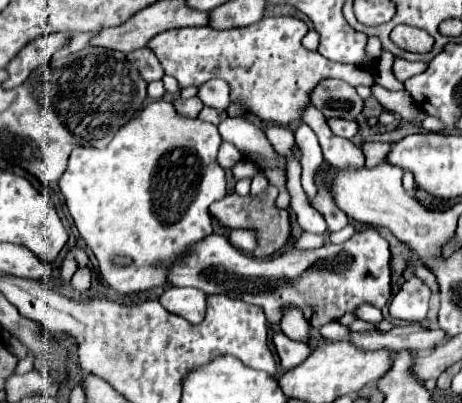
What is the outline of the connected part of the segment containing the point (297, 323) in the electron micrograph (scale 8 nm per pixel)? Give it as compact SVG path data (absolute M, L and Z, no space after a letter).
M286 310L286 318L282 320L280 330L292 340L302 340L306 344L312 340L312 328L306 322L306 318L298 314L298 310Z

